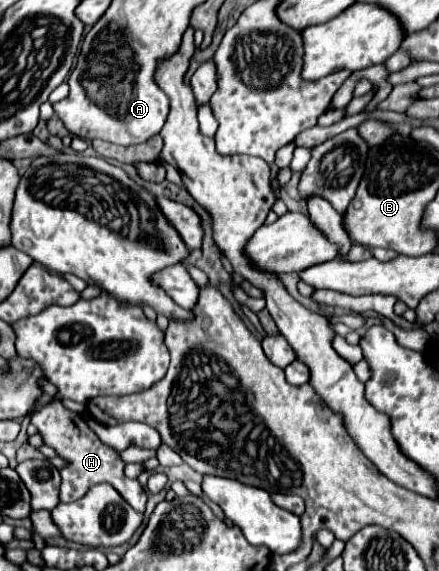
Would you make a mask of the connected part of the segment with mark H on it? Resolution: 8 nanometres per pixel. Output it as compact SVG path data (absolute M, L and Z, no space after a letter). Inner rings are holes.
M52 400L50 404L46 404L42 410L38 410L32 416L32 424L38 428L44 446L50 446L56 450L56 454L66 460L68 464L64 468L60 468L60 476L62 476L62 484L60 484L60 500L62 502L74 502L80 500L92 486L96 484L110 484L114 486L120 496L138 512L144 512L146 508L146 492L140 486L138 480L130 480L124 474L124 460L120 458L118 450L114 450L112 446L104 444L84 422L84 418L76 412L70 412L68 408L64 408L64 404L60 400Z

